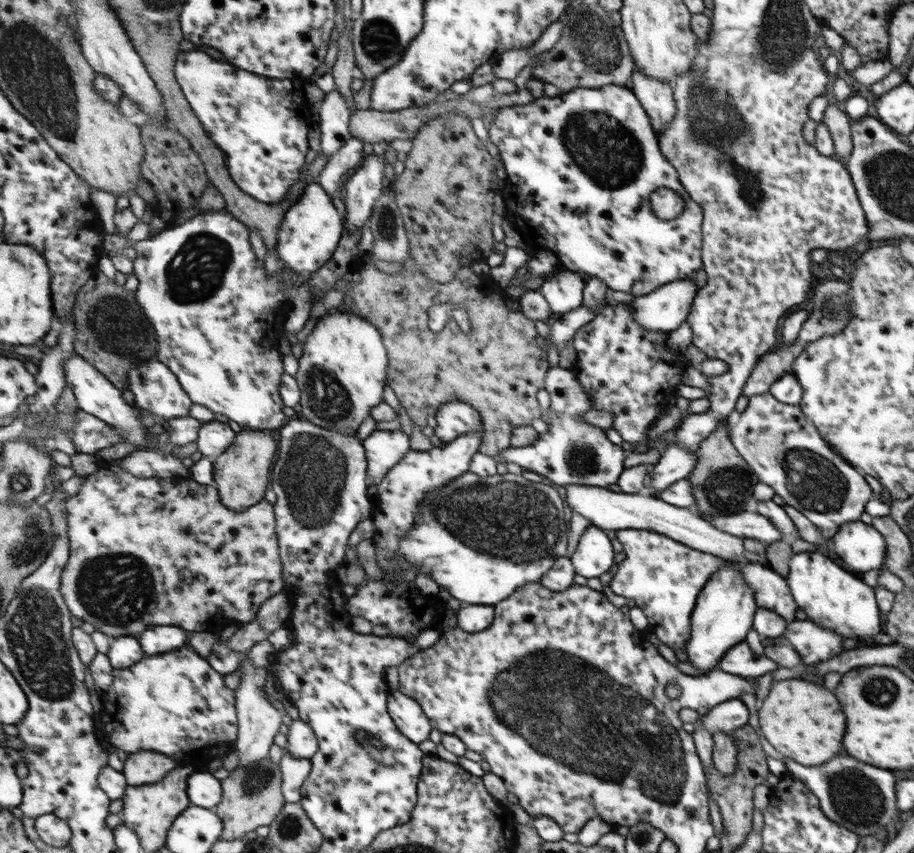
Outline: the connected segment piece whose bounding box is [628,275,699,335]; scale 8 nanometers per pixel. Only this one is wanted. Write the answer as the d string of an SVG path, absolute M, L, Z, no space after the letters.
M694 275L661 285L650 294L634 297L628 306L646 331L665 332L669 335L686 320L698 289Z

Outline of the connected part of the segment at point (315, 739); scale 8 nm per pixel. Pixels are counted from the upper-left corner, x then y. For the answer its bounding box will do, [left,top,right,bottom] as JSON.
[286,720,320,758]

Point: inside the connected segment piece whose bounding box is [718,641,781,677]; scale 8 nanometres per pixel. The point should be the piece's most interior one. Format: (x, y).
(740, 660)

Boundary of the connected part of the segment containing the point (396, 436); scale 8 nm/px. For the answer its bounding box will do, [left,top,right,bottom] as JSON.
[365,430,410,486]

